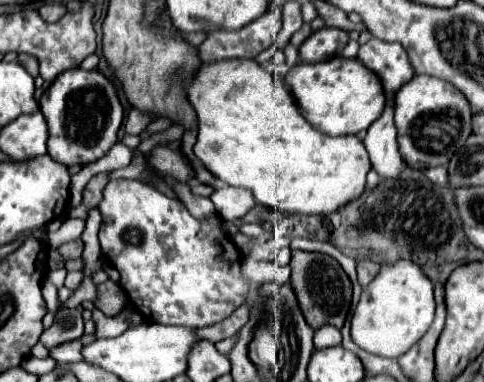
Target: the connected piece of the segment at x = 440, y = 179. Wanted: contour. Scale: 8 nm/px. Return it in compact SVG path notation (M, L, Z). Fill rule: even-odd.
M441 166L441 168L429 168L429 170L425 170L425 174L429 174L429 180L433 180L433 184L449 184L447 168L445 166Z

